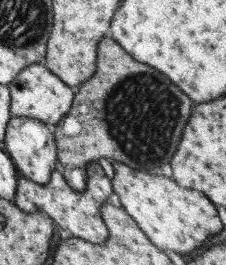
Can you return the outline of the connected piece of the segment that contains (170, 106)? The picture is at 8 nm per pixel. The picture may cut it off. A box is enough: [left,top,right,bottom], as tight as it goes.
[51,35,190,191]

